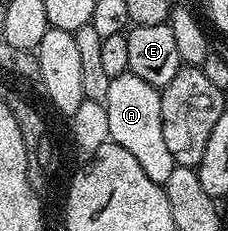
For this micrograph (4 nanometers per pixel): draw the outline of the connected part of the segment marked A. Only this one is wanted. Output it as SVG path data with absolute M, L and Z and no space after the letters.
M128 71L110 77L108 98L104 103L108 114L108 134L111 141L124 146L124 150L128 150L128 154L132 154L136 162L140 162L144 174L148 174L152 182L164 186L176 165L164 142L164 126L160 114L161 97L159 89L153 88L148 82L144 82L144 78L136 78L136 74Z

